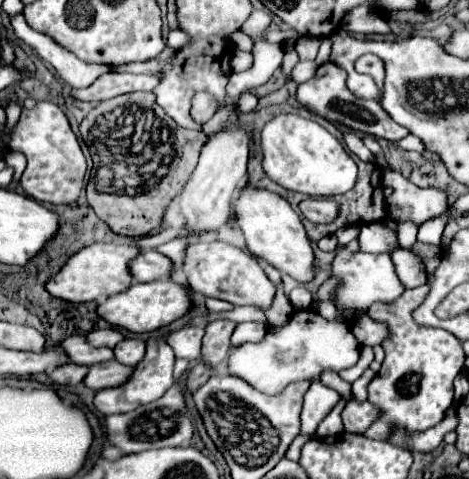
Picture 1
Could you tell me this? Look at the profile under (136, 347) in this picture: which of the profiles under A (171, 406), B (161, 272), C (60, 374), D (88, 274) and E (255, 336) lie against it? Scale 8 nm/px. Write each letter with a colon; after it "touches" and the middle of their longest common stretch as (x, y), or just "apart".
A: apart
B: apart
C: apart
D: apart
E: apart

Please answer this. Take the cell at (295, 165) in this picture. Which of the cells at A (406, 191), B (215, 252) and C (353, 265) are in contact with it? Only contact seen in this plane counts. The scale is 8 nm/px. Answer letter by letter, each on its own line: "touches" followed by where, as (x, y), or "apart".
A: apart
B: apart
C: apart

